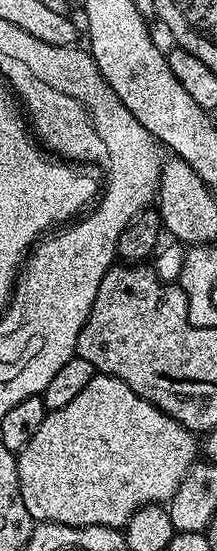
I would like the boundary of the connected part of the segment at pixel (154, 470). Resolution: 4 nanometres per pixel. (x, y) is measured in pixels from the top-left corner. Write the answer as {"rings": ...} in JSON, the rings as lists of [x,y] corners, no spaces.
{"rings":[[[97,373],[67,407],[48,410],[31,443],[16,454],[19,491],[23,495],[23,507],[27,507],[34,522],[102,525],[120,530],[137,509],[154,503],[169,503],[198,457],[199,441],[194,430],[185,428],[147,399],[135,395],[123,379]]]}

